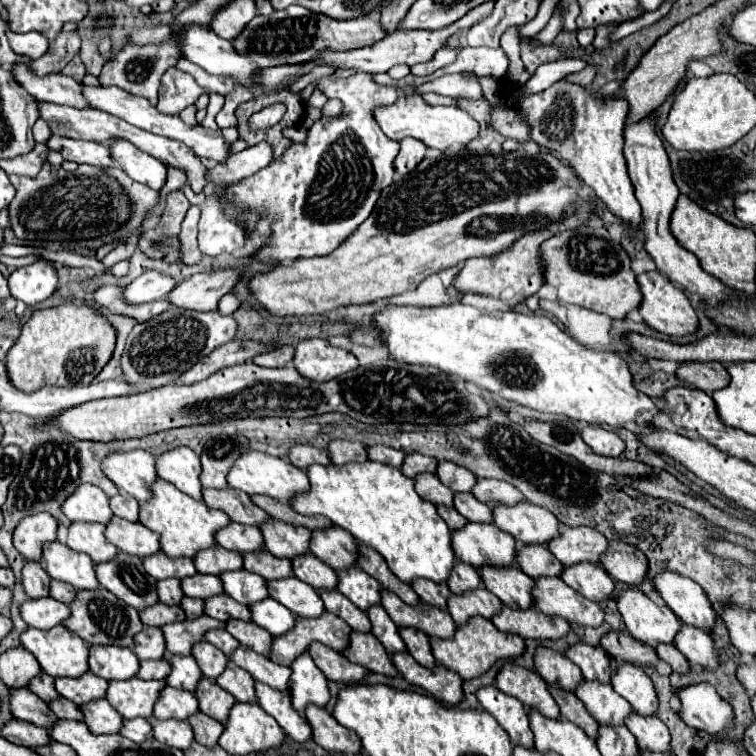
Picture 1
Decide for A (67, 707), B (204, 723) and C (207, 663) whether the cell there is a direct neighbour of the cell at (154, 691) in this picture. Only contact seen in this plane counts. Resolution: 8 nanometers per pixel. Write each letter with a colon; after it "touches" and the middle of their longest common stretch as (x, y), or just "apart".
A: apart
B: apart
C: apart

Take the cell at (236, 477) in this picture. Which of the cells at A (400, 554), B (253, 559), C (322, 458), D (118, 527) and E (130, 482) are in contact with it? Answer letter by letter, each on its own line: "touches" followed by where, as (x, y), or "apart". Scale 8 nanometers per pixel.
A: touches (309, 487)
B: apart
C: touches (296, 466)
D: apart
E: apart

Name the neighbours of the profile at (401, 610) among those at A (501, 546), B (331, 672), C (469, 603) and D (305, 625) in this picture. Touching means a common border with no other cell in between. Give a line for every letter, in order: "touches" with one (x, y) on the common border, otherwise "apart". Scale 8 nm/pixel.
A: apart
B: apart
C: touches (451, 617)
D: apart

